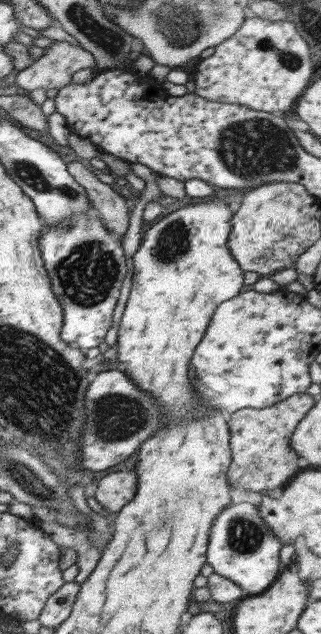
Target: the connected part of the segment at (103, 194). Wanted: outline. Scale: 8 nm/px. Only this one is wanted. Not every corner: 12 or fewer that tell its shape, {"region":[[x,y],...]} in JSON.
{"region":[[86,161],[68,167],[108,230],[122,240],[131,226],[125,198],[96,178]]}

